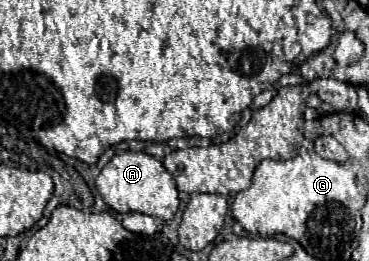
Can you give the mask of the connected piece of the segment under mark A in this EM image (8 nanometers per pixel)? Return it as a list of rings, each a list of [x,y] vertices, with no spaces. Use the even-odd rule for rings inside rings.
[[[125,151],[117,153],[95,177],[97,191],[101,193],[103,201],[113,207],[117,213],[131,213],[139,211],[157,219],[171,219],[179,209],[179,191],[175,187],[173,177],[163,167],[163,163],[143,151]]]

